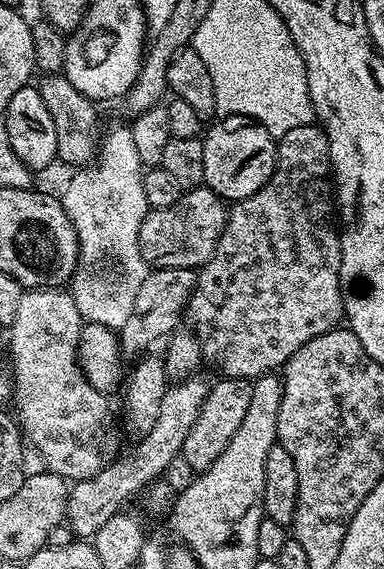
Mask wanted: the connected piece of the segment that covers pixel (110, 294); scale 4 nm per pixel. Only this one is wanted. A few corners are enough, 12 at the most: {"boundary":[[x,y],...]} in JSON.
{"boundary":[[130,129],[61,201],[84,322],[123,329],[149,264],[145,167]]}

